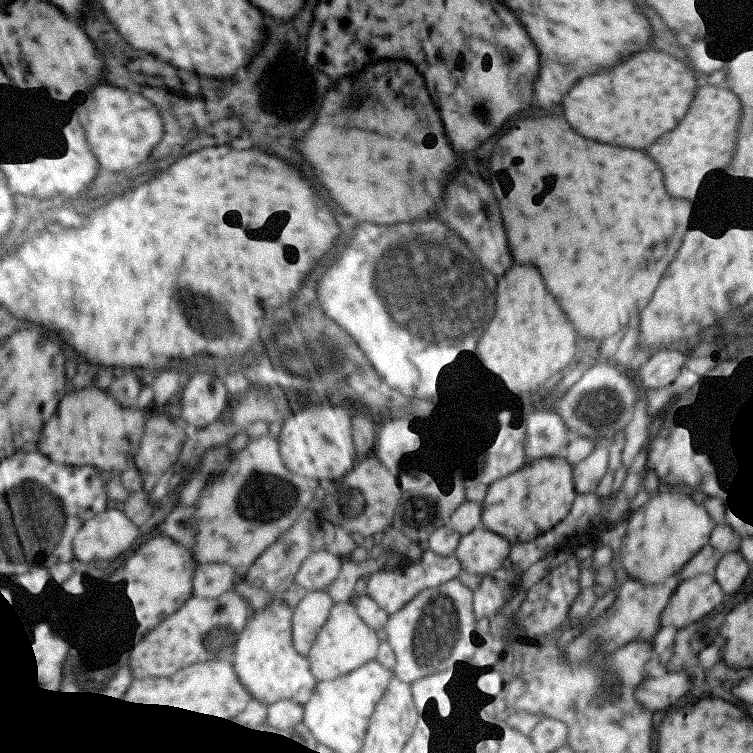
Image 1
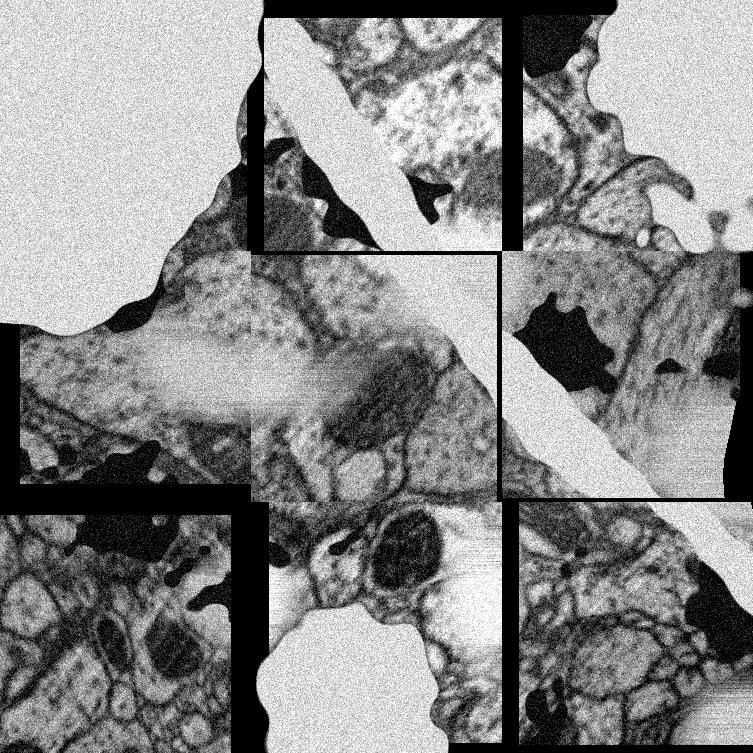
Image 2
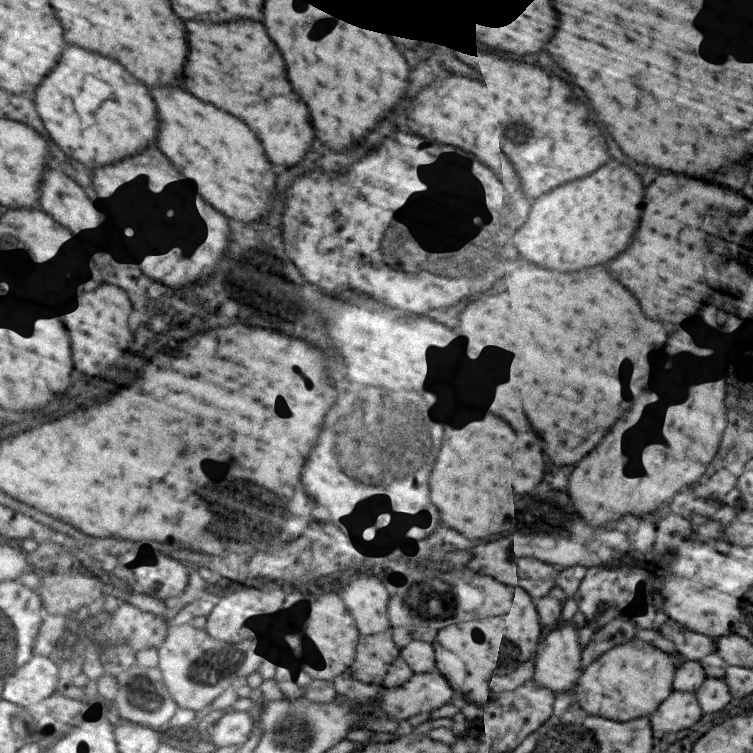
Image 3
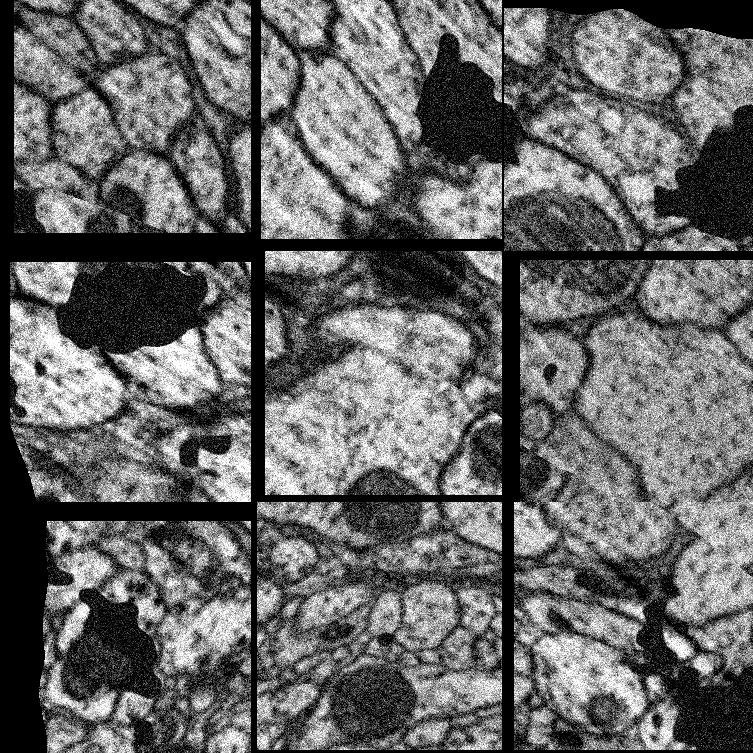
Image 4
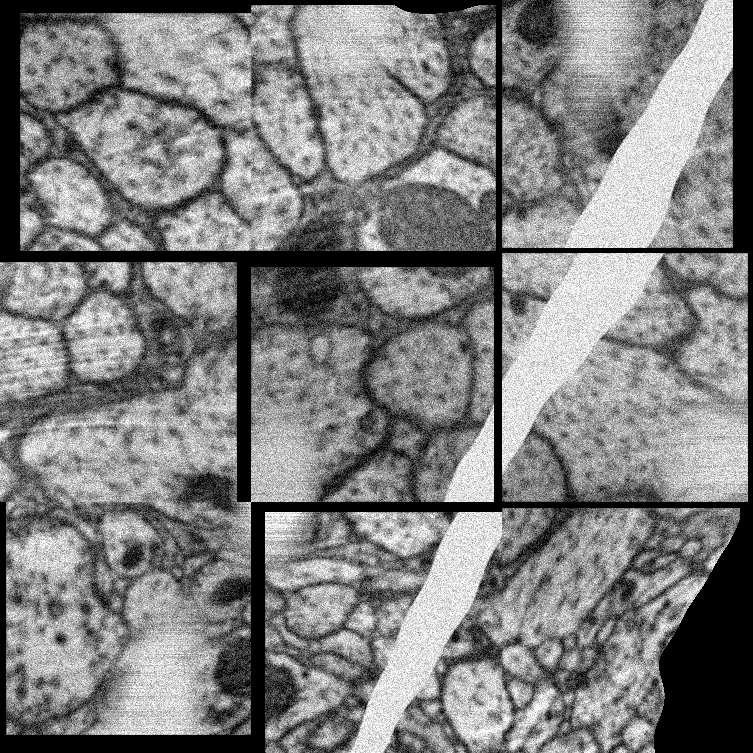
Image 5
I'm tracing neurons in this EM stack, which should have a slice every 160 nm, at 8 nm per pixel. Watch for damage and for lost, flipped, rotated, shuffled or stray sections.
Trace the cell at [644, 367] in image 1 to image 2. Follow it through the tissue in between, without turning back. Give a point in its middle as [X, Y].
[621, 531]

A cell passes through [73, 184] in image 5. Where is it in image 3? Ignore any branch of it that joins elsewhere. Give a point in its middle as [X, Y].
[8, 157]

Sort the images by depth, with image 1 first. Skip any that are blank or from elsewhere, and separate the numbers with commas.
1, 2, 3, 4, 5

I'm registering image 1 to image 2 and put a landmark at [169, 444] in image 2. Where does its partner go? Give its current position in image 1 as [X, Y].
[205, 353]

